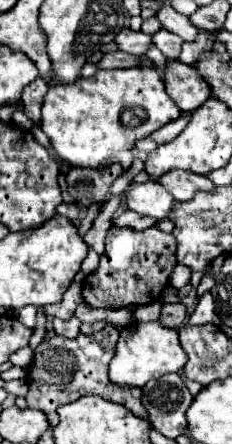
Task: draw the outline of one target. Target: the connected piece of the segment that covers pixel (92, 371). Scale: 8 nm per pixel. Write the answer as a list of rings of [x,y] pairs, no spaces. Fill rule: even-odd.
[[[107,325],[103,331],[93,335],[79,333],[75,339],[67,339],[61,335],[55,335],[51,339],[45,339],[33,355],[33,363],[29,367],[29,393],[27,393],[27,405],[33,409],[39,409],[47,415],[51,427],[57,425],[57,407],[65,403],[73,403],[83,395],[99,395],[107,401],[119,403],[127,407],[137,417],[147,417],[143,405],[141,405],[141,389],[127,387],[127,391],[119,391],[117,385],[113,385],[107,377],[107,367],[115,355],[115,345],[119,339],[119,329]],[[63,375],[71,375],[71,381],[65,383]]]

